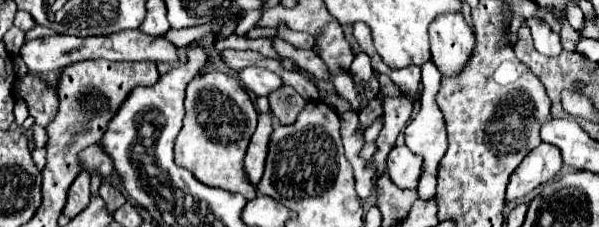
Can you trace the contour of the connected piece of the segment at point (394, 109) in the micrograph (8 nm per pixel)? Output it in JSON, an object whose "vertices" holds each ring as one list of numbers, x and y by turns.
{"vertices":[[404,95,398,97,382,97,382,109,384,109,384,129,380,133,380,137,376,139,378,143,378,151,374,155,374,161,378,165,378,173,382,173,386,169,386,157,390,153,390,149,396,143,398,133,402,131,402,127,406,127,410,113,412,113,412,101,406,99]]}

